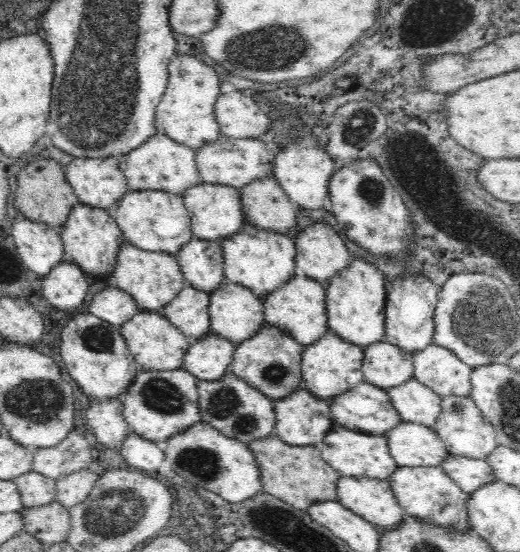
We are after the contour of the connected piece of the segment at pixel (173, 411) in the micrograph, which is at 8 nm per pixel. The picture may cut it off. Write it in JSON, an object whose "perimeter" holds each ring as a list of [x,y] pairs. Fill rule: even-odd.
{"perimeter":[[[184,367],[174,371],[139,371],[128,391],[122,395],[123,416],[140,437],[163,444],[180,431],[200,423],[197,377]]]}

